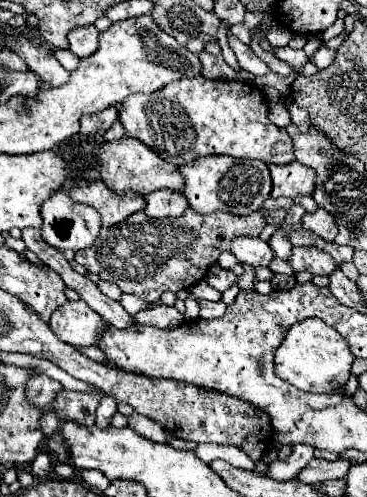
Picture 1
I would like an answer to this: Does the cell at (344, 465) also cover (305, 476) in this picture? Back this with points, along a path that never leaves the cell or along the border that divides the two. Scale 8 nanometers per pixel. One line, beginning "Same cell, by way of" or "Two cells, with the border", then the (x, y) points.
Same cell, by way of (325, 474)

